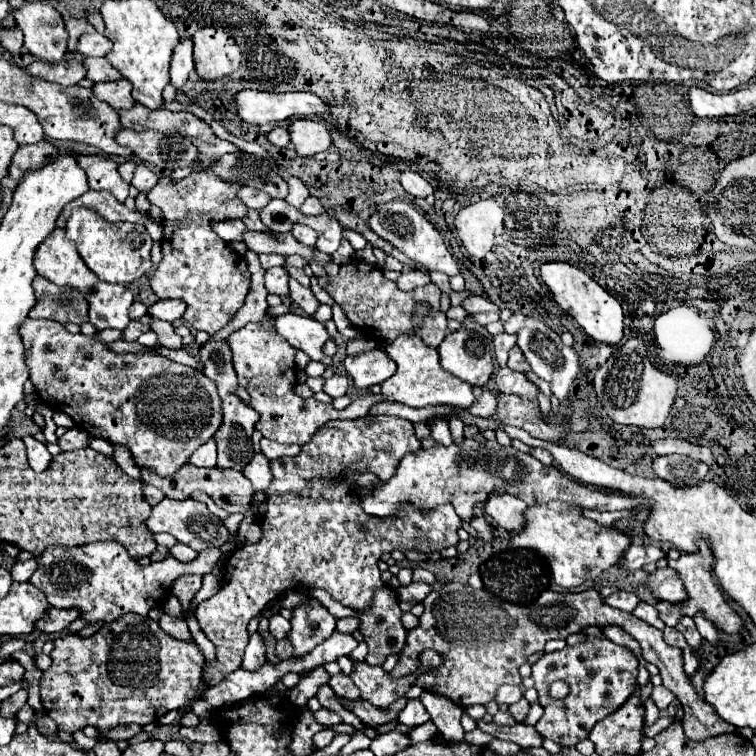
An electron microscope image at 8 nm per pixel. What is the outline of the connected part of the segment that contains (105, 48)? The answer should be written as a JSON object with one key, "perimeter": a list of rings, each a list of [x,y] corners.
{"perimeter":[[[99,32],[81,36],[79,44],[77,44],[77,50],[83,56],[105,56],[109,52],[109,48],[111,48],[111,40]]]}

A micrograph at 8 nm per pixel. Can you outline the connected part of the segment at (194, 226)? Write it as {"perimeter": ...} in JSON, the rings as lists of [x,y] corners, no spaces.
{"perimeter":[[[193,172],[183,180],[163,176],[147,194],[149,202],[163,212],[163,260],[151,276],[151,288],[159,298],[183,300],[187,304],[187,324],[209,334],[219,332],[233,320],[251,288],[245,256],[229,248],[211,228],[213,222],[245,218],[249,208],[237,200],[241,186],[241,182],[223,180],[215,172]]]}

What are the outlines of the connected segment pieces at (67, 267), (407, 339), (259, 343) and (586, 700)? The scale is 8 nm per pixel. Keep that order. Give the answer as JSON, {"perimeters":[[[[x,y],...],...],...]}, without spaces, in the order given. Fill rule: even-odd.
{"perimeters":[[[[55,228],[53,236],[49,236],[37,248],[37,252],[35,252],[35,270],[37,270],[39,276],[47,278],[49,282],[53,282],[57,286],[61,282],[67,282],[69,286],[77,288],[85,296],[85,300],[89,302],[89,322],[97,330],[105,330],[105,328],[125,330],[127,324],[131,322],[131,318],[129,318],[129,306],[133,302],[133,292],[125,284],[109,284],[109,282],[97,280],[97,276],[81,260],[81,256],[77,256],[75,242],[71,242],[65,236],[65,230]]],[[[399,334],[385,352],[391,356],[391,360],[397,364],[397,372],[381,384],[381,394],[387,398],[393,398],[401,404],[423,408],[431,404],[451,404],[459,408],[469,408],[473,404],[473,388],[471,384],[463,382],[461,378],[449,374],[439,364],[439,352],[437,348],[425,346],[425,342],[415,334]]],[[[269,312],[265,314],[265,320],[259,324],[245,324],[243,328],[235,330],[229,338],[227,344],[233,354],[233,368],[239,378],[239,386],[243,386],[251,402],[249,406],[259,412],[259,422],[255,424],[255,430],[259,430],[265,438],[281,442],[281,444],[307,444],[311,436],[329,420],[337,418],[361,418],[369,414],[369,408],[373,404],[385,402],[383,396],[379,394],[367,394],[357,398],[349,408],[345,410],[335,410],[333,404],[323,404],[317,402],[315,398],[301,398],[295,394],[295,384],[297,384],[297,366],[295,366],[295,350],[291,348],[289,342],[285,342],[283,336],[279,336],[273,328],[275,316]]],[[[587,636],[585,642],[579,642],[575,646],[565,646],[563,650],[543,654],[533,664],[531,674],[531,678],[535,680],[535,690],[539,692],[539,704],[545,710],[535,726],[537,732],[561,746],[575,746],[579,740],[589,736],[593,724],[613,714],[633,694],[633,688],[637,686],[637,668],[639,660],[629,648],[595,636]],[[555,680],[569,682],[571,692],[565,700],[549,698],[549,686]]]]}

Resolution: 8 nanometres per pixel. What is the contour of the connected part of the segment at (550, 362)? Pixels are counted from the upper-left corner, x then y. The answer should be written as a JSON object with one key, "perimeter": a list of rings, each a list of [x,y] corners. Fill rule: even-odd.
{"perimeter":[[[527,316],[525,326],[517,332],[517,346],[521,348],[525,360],[529,362],[531,370],[551,384],[551,392],[559,398],[561,404],[567,402],[569,392],[573,390],[573,380],[579,374],[579,356],[573,348],[567,348],[561,344],[561,338],[557,332],[553,332],[549,326],[545,326],[541,320]]]}

